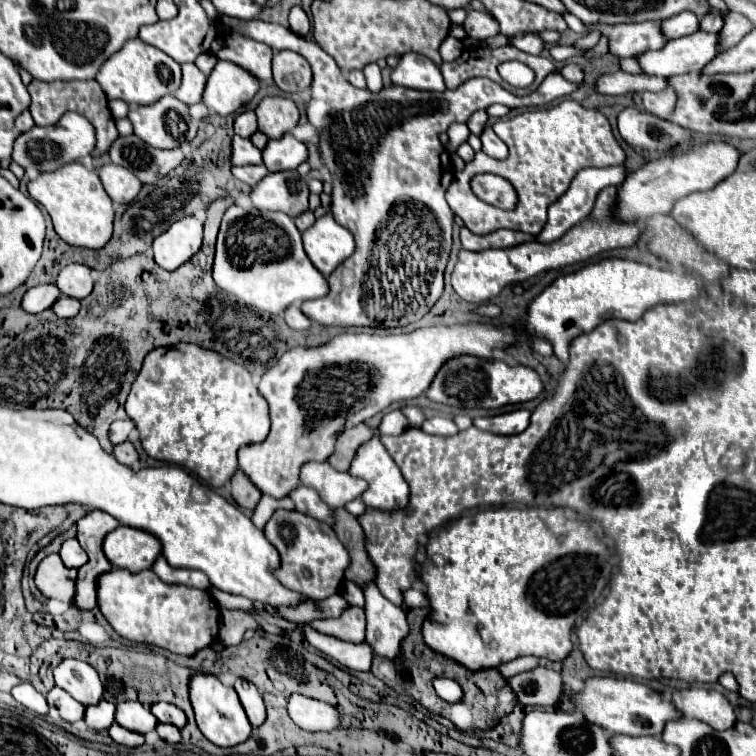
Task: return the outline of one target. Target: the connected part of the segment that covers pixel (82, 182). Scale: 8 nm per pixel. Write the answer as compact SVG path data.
M70 163L56 171L40 173L38 179L28 183L28 193L34 201L46 207L48 215L52 217L54 231L64 243L100 249L110 241L114 223L114 203L102 189L102 183L94 169L86 169L80 163Z

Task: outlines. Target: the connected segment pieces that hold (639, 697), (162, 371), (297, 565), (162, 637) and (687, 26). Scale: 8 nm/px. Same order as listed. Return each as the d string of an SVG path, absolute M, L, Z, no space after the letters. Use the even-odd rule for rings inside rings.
M590 677L584 681L584 687L570 697L572 705L588 719L590 723L600 725L610 735L624 733L632 737L640 735L660 735L664 723L668 719L678 719L680 713L672 707L670 701L664 701L660 693L650 687L636 683L632 679L616 679L616 677Z
M190 343L160 347L148 353L148 359L144 359L144 365L126 399L126 413L140 431L140 443L148 457L180 465L196 473L210 487L222 487L226 481L230 481L238 469L238 449L242 445L264 441L270 431L268 403L258 393L252 375L242 365L226 359L224 355Z
M280 509L266 523L264 535L280 553L280 567L272 571L272 575L276 575L284 587L316 601L322 601L340 591L350 557L332 527L316 519L308 519L304 513Z
M112 569L96 579L96 597L98 609L112 629L134 643L156 645L178 655L194 655L218 637L220 607L214 597L202 589L162 583L152 569L136 575Z
M682 11L680 15L674 15L674 19L666 19L662 23L662 27L664 27L664 35L668 35L668 39L678 39L678 37L698 31L700 19L692 11Z

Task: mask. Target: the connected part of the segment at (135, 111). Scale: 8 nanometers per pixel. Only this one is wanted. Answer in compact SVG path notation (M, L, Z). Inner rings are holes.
M166 95L160 101L144 107L132 107L128 119L134 125L134 135L156 149L176 149L182 143L190 143L196 137L196 123L188 115L188 107L180 103L174 95Z

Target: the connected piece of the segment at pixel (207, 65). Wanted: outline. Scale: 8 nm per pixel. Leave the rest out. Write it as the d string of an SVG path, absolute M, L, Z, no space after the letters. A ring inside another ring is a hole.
M202 53L194 63L196 63L202 71L206 71L206 75L210 75L210 71L212 71L214 65L216 65L216 61L218 61L218 59L216 59L212 53Z

